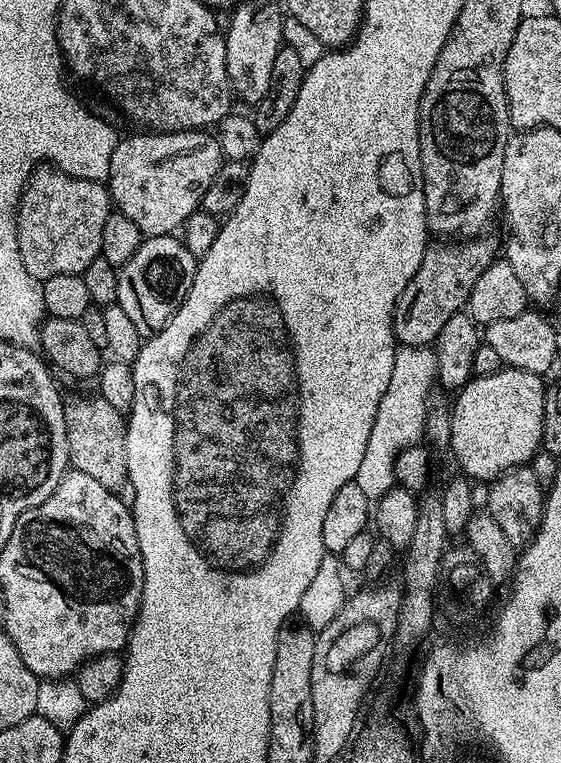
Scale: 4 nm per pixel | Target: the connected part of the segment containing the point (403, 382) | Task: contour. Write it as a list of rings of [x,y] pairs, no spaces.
[[[397,347],[394,358],[394,371],[390,373],[390,386],[378,402],[378,414],[374,426],[370,426],[370,439],[366,442],[366,454],[358,465],[354,483],[366,494],[369,501],[375,502],[396,484],[394,462],[402,450],[424,440],[424,427],[430,397],[433,395],[436,379],[436,353],[431,347]]]

